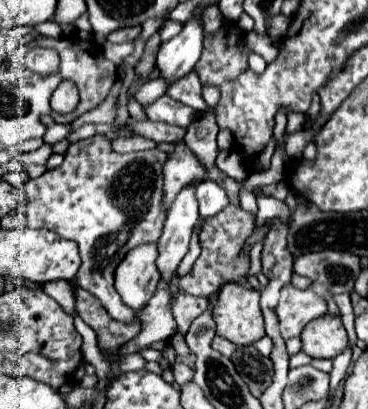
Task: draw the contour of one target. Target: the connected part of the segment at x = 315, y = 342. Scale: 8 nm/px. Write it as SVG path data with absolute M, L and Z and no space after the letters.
M325 314L311 320L301 332L303 352L311 358L335 358L347 348L347 332L343 328L341 316Z

